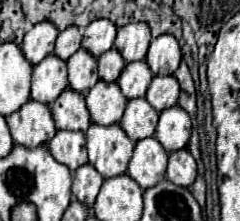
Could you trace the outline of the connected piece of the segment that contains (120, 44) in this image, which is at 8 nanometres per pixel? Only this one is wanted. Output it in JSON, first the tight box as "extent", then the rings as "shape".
{"extent":[114,23,150,63],"shape":[[[128,23],[124,27],[118,27],[114,47],[122,53],[126,63],[140,61],[146,57],[150,39],[150,27],[146,23]]]}

